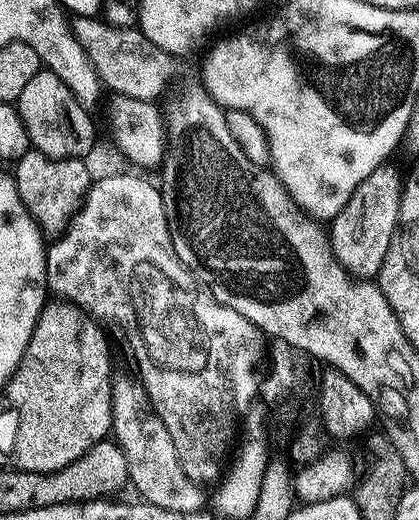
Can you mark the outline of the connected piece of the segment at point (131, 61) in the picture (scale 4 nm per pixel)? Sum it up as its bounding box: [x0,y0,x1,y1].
[72,16,177,101]

